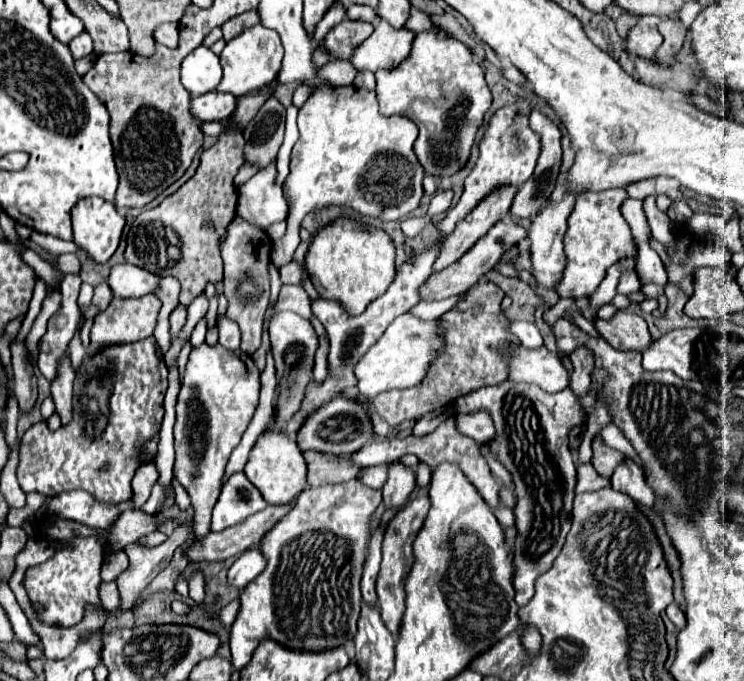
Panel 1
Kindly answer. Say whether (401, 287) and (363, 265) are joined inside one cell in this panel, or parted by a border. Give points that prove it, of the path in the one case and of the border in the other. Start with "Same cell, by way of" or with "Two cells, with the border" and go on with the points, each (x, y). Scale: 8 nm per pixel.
Two cells, with the border (364, 312), (376, 298), (380, 298), (382, 294), (386, 293), (387, 287), (390, 287), (390, 284), (394, 282), (397, 271)

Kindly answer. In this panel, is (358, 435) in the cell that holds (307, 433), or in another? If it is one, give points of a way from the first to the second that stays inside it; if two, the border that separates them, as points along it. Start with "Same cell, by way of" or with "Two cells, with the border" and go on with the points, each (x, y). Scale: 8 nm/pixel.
Same cell, by way of (328, 447), (355, 443), (359, 436)

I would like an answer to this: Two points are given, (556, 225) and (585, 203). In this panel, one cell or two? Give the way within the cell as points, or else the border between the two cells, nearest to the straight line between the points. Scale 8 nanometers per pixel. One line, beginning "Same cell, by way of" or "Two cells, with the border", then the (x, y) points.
Two cells, with the border (556, 291), (558, 284), (562, 281), (563, 271), (566, 267), (563, 239), (577, 193)

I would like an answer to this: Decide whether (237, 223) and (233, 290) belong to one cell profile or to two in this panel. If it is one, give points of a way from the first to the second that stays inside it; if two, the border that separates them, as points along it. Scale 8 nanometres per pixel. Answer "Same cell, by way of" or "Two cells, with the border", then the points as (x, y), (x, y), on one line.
Same cell, by way of (232, 257)

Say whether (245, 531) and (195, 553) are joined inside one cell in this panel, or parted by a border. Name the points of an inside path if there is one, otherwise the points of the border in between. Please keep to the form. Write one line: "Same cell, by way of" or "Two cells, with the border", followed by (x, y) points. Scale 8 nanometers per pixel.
Same cell, by way of (217, 538)

